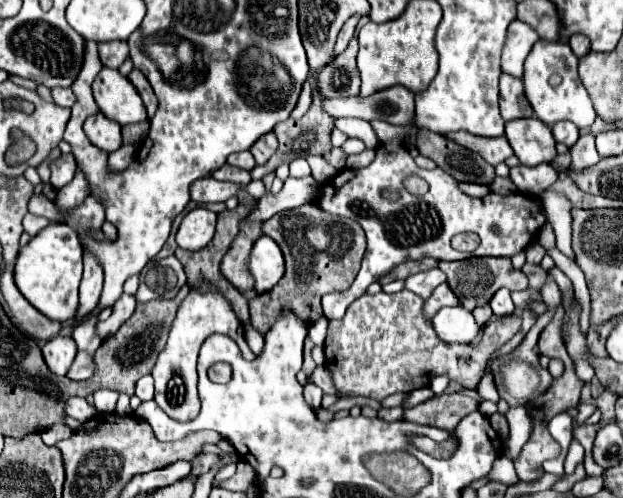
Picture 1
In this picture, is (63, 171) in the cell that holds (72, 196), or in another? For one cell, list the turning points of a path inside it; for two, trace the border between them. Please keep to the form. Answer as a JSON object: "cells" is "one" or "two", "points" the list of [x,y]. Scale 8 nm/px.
{"cells":"two","points":[[58,191],[61,190],[64,186],[66,186],[66,184],[72,182],[75,173],[77,172],[77,169]]}

